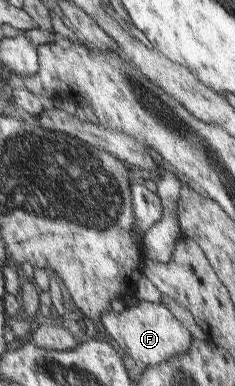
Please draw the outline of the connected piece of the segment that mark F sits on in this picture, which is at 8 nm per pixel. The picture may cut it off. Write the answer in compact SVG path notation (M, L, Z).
M166 299L160 304L139 301L138 306L130 306L124 312L114 312L105 316L102 326L136 362L142 362L146 366L160 365L188 352L194 339L188 328L178 322L167 309L169 305Z

